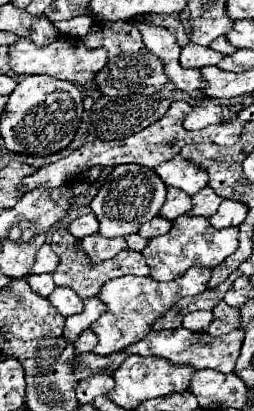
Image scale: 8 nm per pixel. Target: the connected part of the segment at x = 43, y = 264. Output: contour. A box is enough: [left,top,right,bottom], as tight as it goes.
[31,244,59,274]

